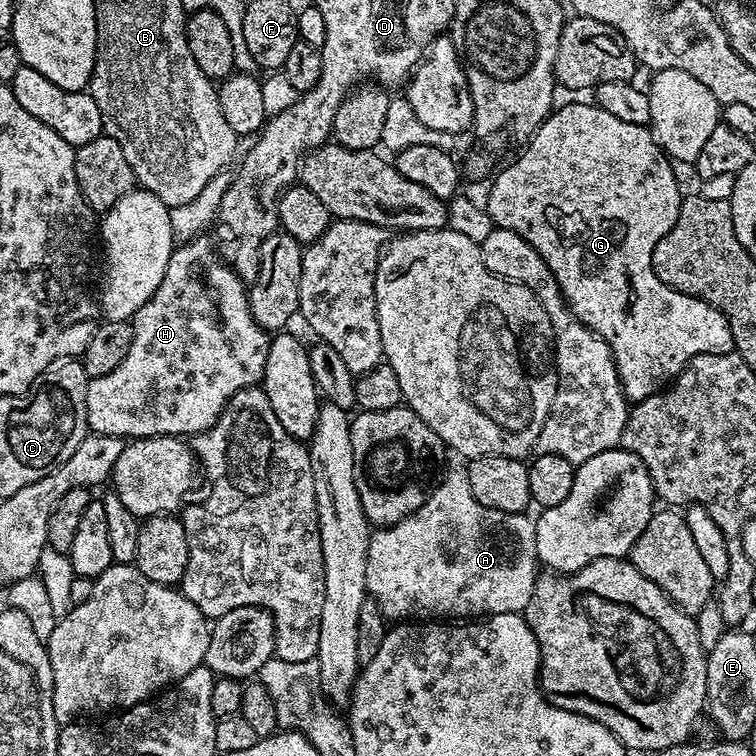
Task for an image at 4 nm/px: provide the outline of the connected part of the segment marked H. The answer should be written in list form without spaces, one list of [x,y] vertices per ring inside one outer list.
[[[200,234],[188,243],[181,243],[179,246],[173,247],[172,257],[166,266],[166,274],[162,278],[158,290],[154,290],[154,294],[146,302],[146,306],[138,309],[136,315],[130,321],[134,330],[134,342],[130,342],[130,351],[127,352],[126,358],[122,358],[122,363],[114,370],[110,370],[110,374],[102,374],[89,379],[88,389],[86,390],[86,418],[88,419],[89,429],[95,435],[122,436],[125,438],[142,436],[191,438],[196,433],[204,432],[210,426],[214,426],[214,422],[220,417],[224,407],[227,406],[229,398],[238,394],[238,390],[255,388],[263,381],[270,339],[269,333],[262,326],[258,326],[258,322],[254,322],[254,318],[250,314],[248,288],[245,281],[241,280],[236,271],[225,263],[218,248],[215,248],[206,237],[207,235]]]

